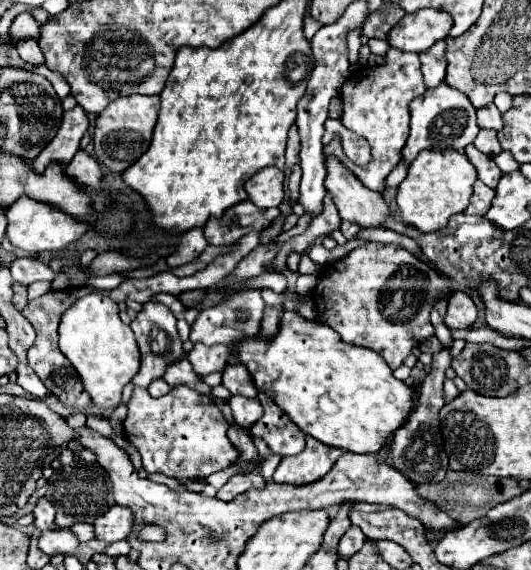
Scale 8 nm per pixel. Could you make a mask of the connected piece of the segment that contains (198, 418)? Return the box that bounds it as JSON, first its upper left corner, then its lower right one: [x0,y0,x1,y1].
[124,385,238,479]

